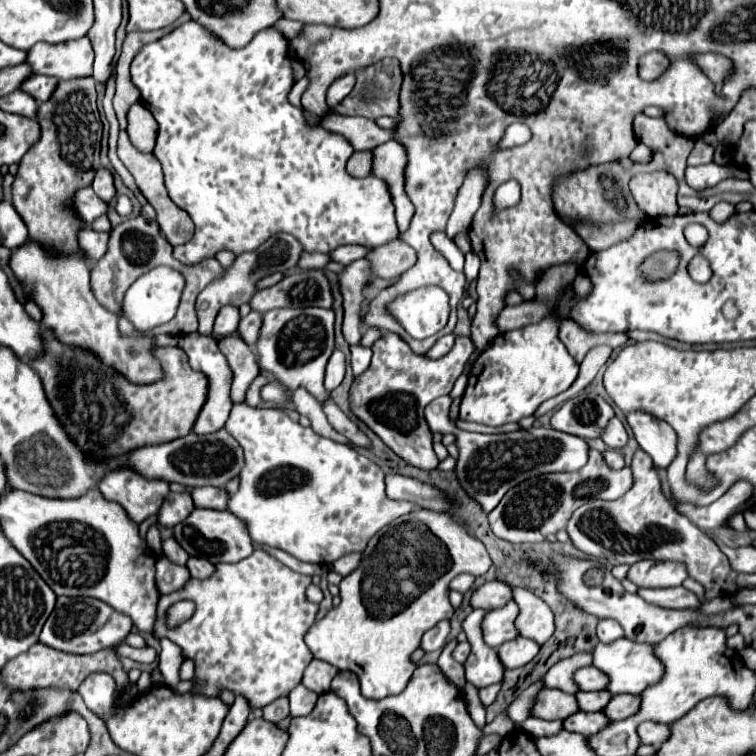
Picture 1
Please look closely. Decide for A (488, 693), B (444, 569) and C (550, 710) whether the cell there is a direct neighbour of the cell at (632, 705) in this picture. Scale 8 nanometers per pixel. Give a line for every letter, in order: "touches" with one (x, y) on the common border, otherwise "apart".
A: apart
B: apart
C: apart

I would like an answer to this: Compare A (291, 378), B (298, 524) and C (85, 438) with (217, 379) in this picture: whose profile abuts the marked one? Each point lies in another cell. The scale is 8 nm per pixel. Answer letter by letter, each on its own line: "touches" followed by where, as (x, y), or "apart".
A: apart
B: touches (228, 415)
C: touches (202, 374)

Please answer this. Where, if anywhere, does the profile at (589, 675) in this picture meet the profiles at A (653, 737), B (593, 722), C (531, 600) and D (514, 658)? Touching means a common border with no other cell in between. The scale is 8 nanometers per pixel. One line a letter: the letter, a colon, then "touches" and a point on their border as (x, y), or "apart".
A: apart
B: apart
C: apart
D: apart

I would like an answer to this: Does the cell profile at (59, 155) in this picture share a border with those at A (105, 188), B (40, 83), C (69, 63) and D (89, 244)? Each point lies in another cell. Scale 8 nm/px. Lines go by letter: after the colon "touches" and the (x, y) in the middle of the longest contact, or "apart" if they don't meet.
A: touches (94, 176)
B: touches (52, 94)
C: touches (76, 78)
D: touches (79, 242)

